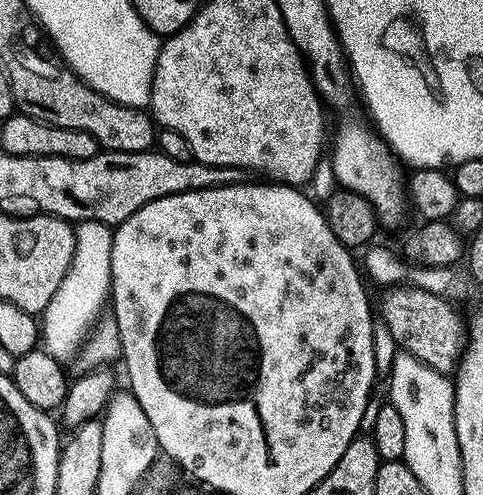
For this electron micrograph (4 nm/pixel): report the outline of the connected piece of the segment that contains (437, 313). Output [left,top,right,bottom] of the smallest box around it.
[377,285,465,374]

